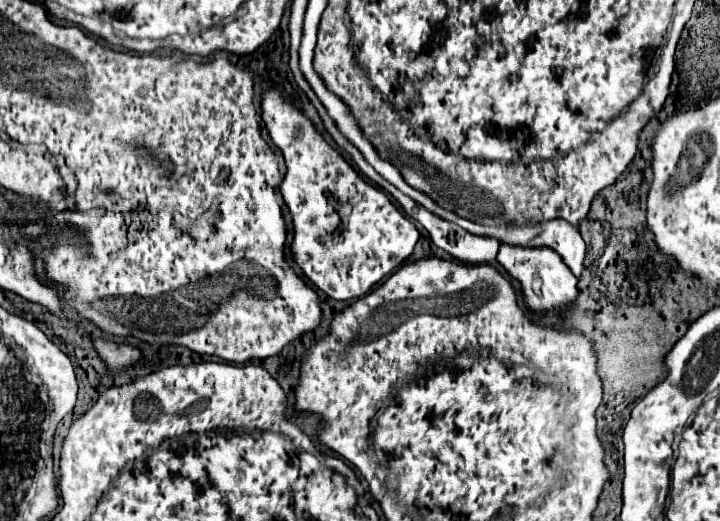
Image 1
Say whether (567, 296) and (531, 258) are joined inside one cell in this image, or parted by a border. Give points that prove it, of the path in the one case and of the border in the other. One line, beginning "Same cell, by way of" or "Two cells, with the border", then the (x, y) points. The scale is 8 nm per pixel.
Same cell, by way of (557, 268)

